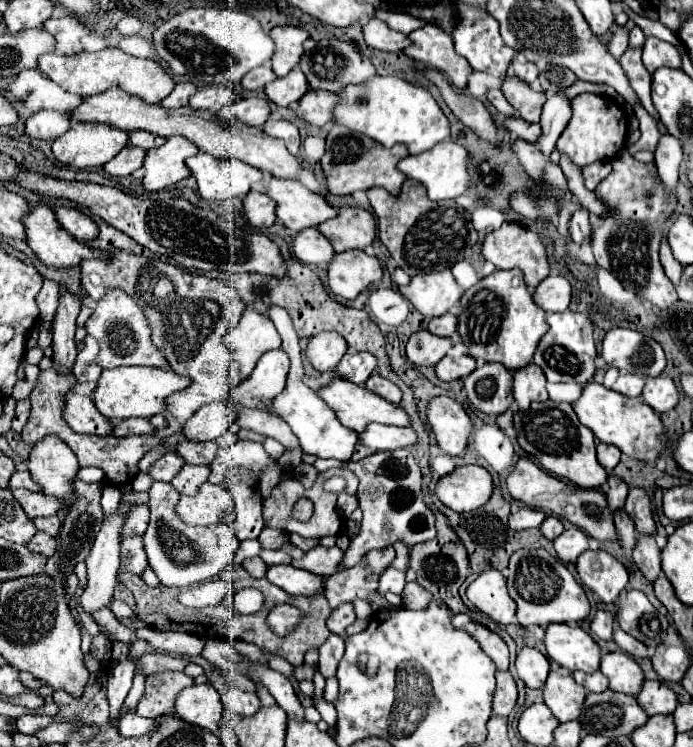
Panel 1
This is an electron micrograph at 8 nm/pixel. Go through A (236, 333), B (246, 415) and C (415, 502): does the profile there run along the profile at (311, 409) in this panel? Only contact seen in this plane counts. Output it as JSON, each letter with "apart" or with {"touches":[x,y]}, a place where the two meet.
{"A":{"touches":[276,329]},"B":{"touches":[290,428]},"C":{"touches":[333,459]}}

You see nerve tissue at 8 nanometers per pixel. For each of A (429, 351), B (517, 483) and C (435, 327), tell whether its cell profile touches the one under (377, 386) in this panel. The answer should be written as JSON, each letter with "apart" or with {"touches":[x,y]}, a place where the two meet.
{"A":"apart","B":"apart","C":"apart"}

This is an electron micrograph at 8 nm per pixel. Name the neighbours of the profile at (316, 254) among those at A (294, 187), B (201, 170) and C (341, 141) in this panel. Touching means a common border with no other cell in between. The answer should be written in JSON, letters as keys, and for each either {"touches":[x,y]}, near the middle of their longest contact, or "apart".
{"A":{"touches":[304,228]},"B":"apart","C":"apart"}

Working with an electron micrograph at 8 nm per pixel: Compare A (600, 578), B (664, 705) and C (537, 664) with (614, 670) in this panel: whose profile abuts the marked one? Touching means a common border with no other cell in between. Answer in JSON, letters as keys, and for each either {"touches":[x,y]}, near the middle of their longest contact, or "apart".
{"A":"apart","B":{"touches":[641,688]},"C":"apart"}

